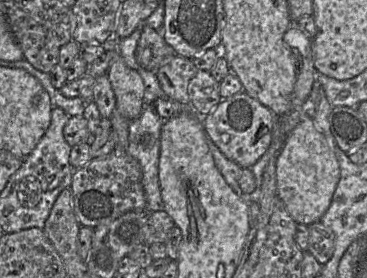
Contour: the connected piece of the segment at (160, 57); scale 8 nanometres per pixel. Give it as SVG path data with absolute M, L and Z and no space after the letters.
M147 24L141 26L141 37L138 41L135 56L137 63L151 72L169 63L176 55L174 49L167 44L160 30Z

